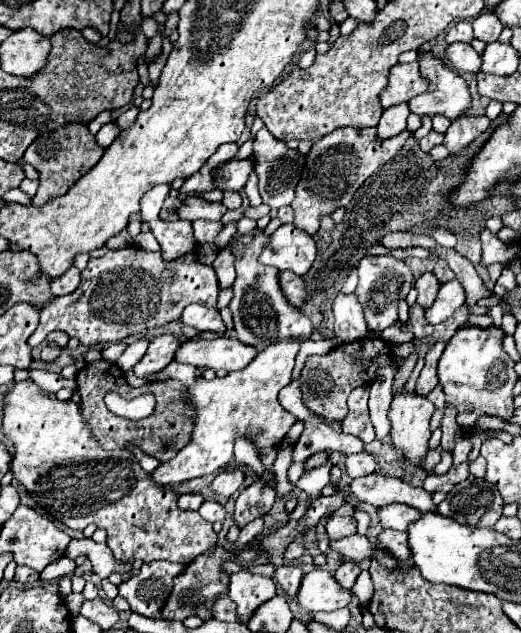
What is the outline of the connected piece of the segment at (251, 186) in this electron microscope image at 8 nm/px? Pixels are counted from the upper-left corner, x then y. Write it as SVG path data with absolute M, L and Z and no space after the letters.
M252 170L252 172L250 172L250 176L248 176L248 182L246 182L246 194L248 194L250 206L258 206L258 204L262 204L262 198L260 198L260 192L258 192L258 178L256 178L256 170Z

